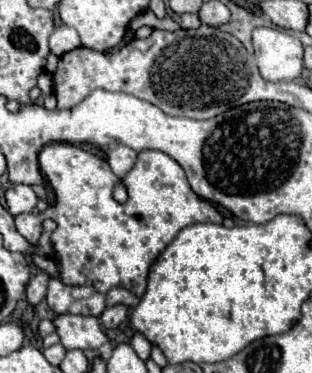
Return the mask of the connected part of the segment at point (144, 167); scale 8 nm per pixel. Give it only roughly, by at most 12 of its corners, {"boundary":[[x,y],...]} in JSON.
{"boundary":[[74,144],[38,156],[54,190],[16,228],[68,286],[146,290],[174,236],[222,214],[176,160],[142,150],[122,178]]}

